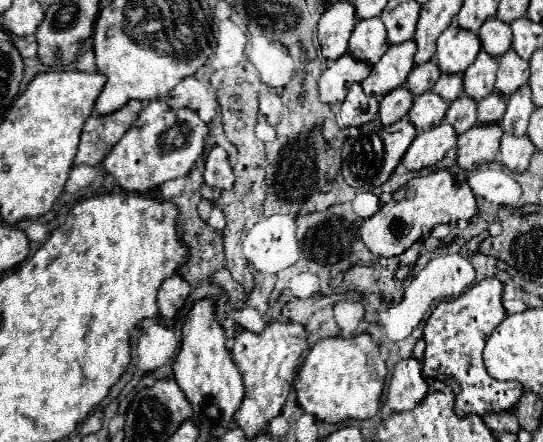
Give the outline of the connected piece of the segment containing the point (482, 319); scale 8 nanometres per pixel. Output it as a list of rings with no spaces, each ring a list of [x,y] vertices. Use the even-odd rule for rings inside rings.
[[[485,278],[453,300],[441,300],[423,328],[425,360],[423,376],[435,378],[451,386],[455,394],[455,414],[465,418],[469,414],[485,416],[489,412],[507,412],[517,406],[523,386],[519,382],[499,382],[489,376],[483,364],[483,348],[489,334],[507,316],[503,302],[503,284],[497,278]]]

